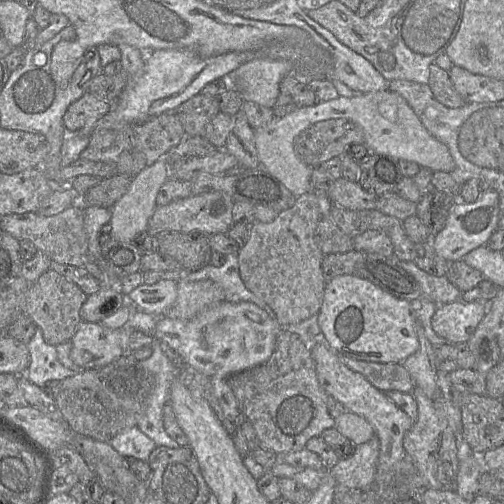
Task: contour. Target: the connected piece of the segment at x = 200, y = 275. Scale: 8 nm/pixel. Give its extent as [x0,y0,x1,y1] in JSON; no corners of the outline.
[182,253,274,315]

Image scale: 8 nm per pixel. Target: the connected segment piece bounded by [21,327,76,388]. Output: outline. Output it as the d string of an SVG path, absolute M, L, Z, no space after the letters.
M36 327L36 332L27 347L30 354L30 364L21 375L25 375L31 383L38 387L42 388L48 381L62 381L76 374L60 363L56 347L45 342L38 327Z

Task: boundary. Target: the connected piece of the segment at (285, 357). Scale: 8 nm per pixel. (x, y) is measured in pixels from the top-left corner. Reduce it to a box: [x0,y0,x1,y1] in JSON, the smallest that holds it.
[227,329,336,455]

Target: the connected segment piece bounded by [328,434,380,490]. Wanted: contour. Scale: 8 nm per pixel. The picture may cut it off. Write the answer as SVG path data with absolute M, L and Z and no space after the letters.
M376 434L366 443L356 445L353 454L341 458L328 472L340 486L350 490L373 488L377 471L380 442Z

